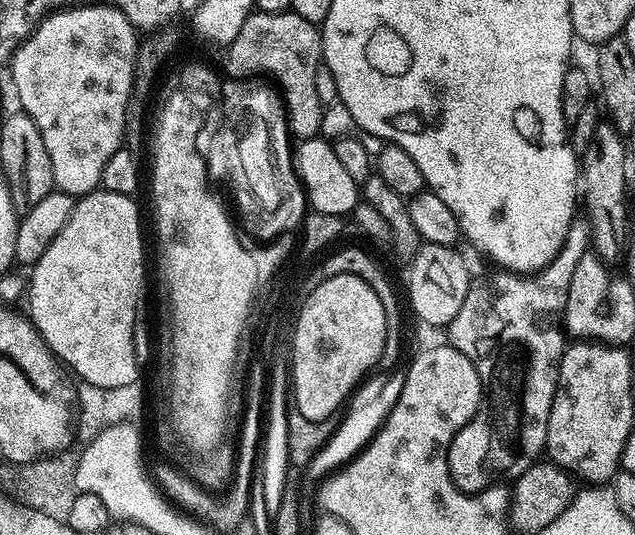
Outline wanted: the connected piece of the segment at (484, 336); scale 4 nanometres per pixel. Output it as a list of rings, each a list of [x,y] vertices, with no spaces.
[[[576,220],[572,222],[569,232],[567,233],[567,241],[563,243],[563,247],[557,252],[557,256],[543,270],[534,272],[512,272],[502,268],[495,268],[492,274],[487,274],[483,279],[472,281],[470,288],[467,289],[465,300],[461,304],[461,308],[457,312],[457,316],[452,320],[451,325],[446,327],[445,334],[448,334],[450,345],[459,349],[465,357],[472,359],[479,373],[479,379],[483,385],[483,396],[479,411],[475,417],[471,419],[469,424],[465,424],[465,428],[461,428],[461,432],[457,432],[457,436],[453,440],[453,444],[447,453],[449,460],[449,472],[453,484],[457,484],[459,490],[463,490],[467,494],[480,494],[482,490],[486,490],[488,486],[502,483],[503,478],[514,480],[520,478],[528,468],[535,462],[540,461],[541,455],[547,449],[547,425],[549,424],[549,412],[551,405],[555,399],[555,389],[559,387],[559,365],[561,364],[561,356],[565,349],[565,330],[563,327],[563,309],[567,303],[569,296],[569,283],[573,281],[573,271],[577,269],[577,264],[581,260],[583,254],[588,253],[589,239],[591,236],[590,225],[586,221]]]

